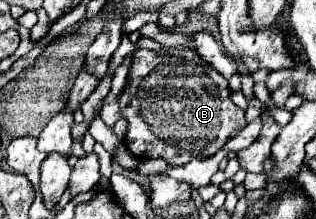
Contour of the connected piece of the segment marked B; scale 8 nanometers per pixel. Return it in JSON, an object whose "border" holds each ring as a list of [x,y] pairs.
{"border":[[[179,47],[183,53],[161,53],[137,49],[133,55],[133,69],[129,75],[131,85],[119,99],[121,117],[127,121],[125,145],[131,155],[139,159],[161,157],[169,165],[185,165],[193,157],[213,157],[223,145],[235,137],[245,125],[245,111],[237,107],[229,97],[227,79],[215,71],[207,61],[203,61],[197,51]]]}

